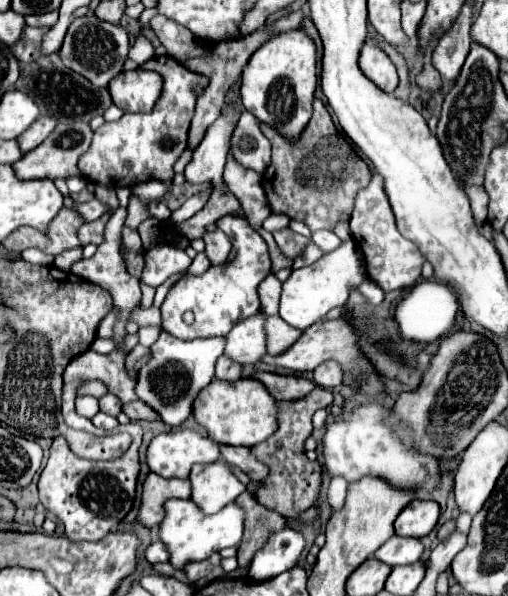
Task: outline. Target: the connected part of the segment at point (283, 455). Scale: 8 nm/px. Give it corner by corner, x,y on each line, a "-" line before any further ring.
316,386
306,398
296,400
296,402
280,402
278,404
278,430
272,438
266,442
260,442
258,446
252,448
254,456
270,466
268,478
258,486
256,500
270,508
276,510
278,514
290,518
296,516
304,510
308,510
320,490
322,482
322,468
318,462
310,462
304,456
304,442
312,434
312,416
320,408
328,408
334,400
334,394
330,388
320,388

